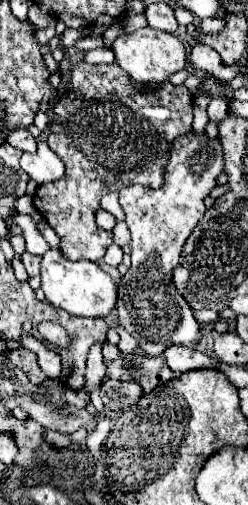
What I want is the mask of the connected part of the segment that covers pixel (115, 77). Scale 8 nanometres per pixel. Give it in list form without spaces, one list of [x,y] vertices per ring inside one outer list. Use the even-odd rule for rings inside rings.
[[[77,62],[71,66],[69,84],[63,90],[63,96],[53,106],[55,118],[47,144],[65,162],[67,172],[57,182],[41,184],[33,196],[33,204],[61,238],[59,250],[67,260],[99,262],[105,256],[105,250],[113,244],[113,240],[111,232],[101,230],[95,224],[95,212],[99,210],[101,198],[111,190],[119,190],[131,184],[159,188],[163,184],[163,170],[165,160],[169,160],[171,140],[183,132],[189,132],[191,128],[193,100],[185,86],[173,86],[171,82],[165,82],[157,96],[141,96],[141,92],[133,92],[129,84],[129,76],[125,76],[117,64],[93,66],[87,62]]]

